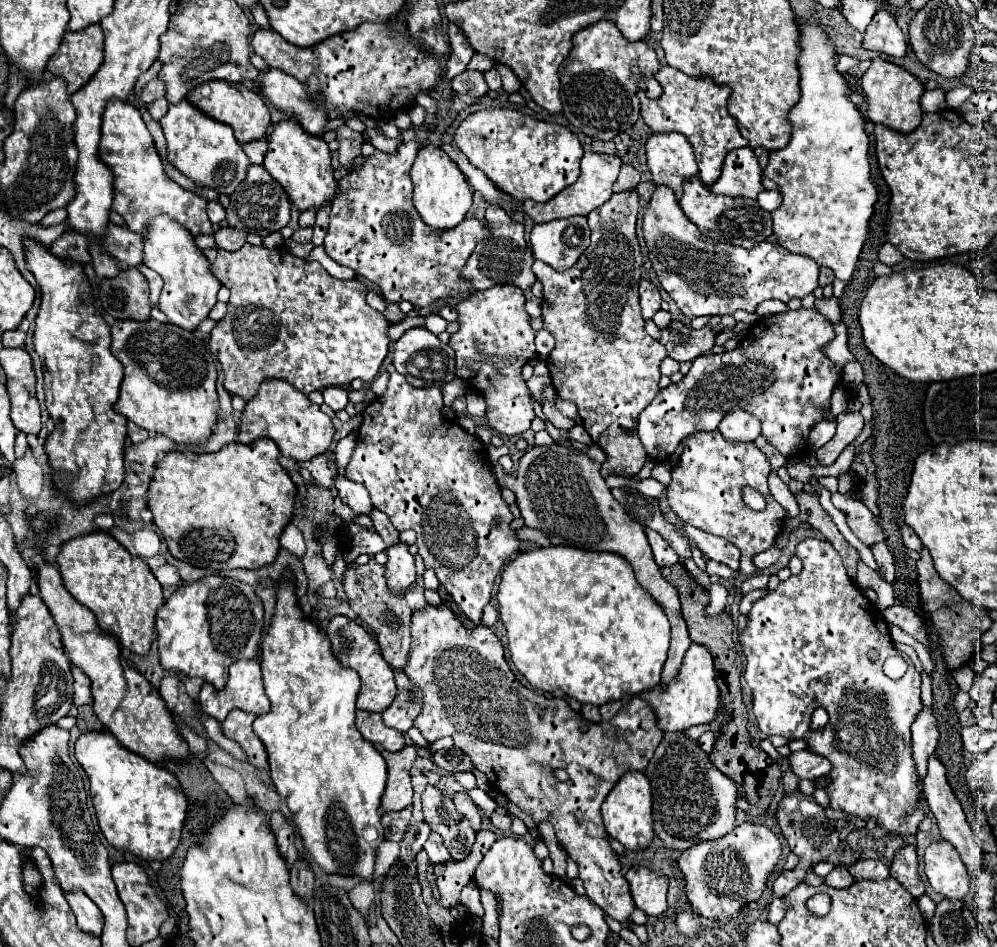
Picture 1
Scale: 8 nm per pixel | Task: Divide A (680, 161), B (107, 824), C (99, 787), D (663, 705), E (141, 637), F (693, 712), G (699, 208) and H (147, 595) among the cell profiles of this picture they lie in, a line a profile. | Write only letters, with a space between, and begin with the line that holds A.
A
B C
D F
E H
G

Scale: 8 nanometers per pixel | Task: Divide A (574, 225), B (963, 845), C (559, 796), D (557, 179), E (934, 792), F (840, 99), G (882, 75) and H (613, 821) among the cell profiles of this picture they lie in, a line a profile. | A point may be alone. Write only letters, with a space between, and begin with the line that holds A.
A
B E
C
D
F
G
H

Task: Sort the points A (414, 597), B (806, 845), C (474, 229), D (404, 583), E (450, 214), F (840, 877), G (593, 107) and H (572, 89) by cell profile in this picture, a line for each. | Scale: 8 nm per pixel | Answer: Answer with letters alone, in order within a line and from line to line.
A
B
C
D
E
F
G H

